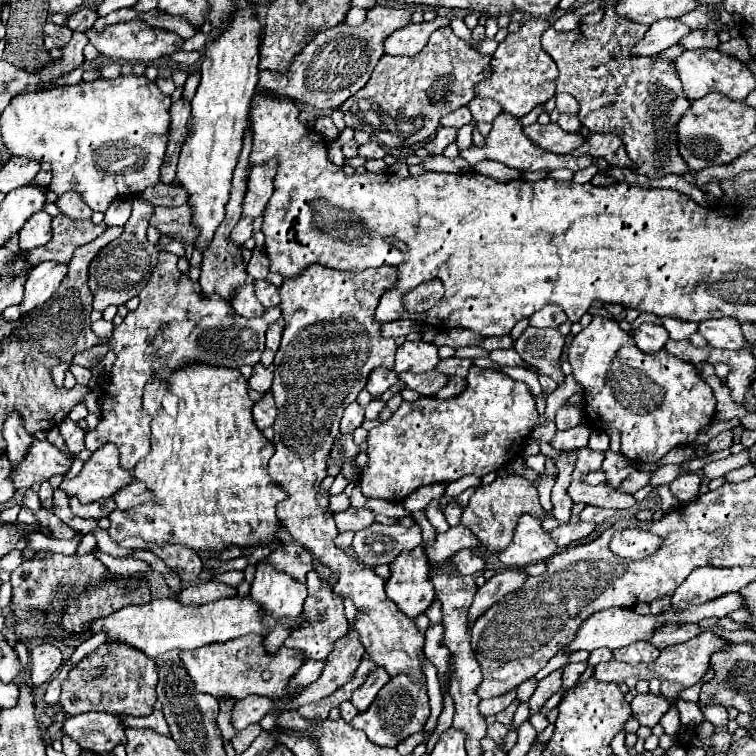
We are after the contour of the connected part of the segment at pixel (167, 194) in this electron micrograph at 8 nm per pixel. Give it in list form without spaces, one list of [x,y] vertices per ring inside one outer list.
[[[158,184],[150,190],[146,190],[144,194],[144,200],[152,202],[154,206],[182,206],[186,204],[186,196],[188,192],[182,192],[178,190],[178,186],[168,186],[168,184]]]

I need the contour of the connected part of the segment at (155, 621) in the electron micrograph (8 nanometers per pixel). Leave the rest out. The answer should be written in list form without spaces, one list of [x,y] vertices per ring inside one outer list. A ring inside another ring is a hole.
[[[250,596],[246,598],[222,598],[204,606],[186,606],[180,604],[176,598],[160,598],[152,600],[144,606],[128,606],[112,616],[106,616],[104,620],[92,622],[92,632],[106,632],[108,640],[126,642],[132,648],[142,650],[146,656],[156,658],[158,654],[164,654],[168,650],[196,650],[206,644],[214,642],[228,642],[238,636],[256,632],[266,636],[268,626],[262,622],[264,610],[260,604],[256,604]]]

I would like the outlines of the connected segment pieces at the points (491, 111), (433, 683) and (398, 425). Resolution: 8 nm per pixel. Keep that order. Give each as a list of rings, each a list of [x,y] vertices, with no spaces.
[[[474,98],[474,100],[468,104],[468,108],[470,108],[470,112],[472,112],[474,122],[480,122],[480,120],[492,122],[492,120],[502,112],[500,104],[498,104],[496,100],[490,100],[490,98]]]
[[[424,658],[422,667],[426,677],[427,694],[429,696],[429,704],[431,708],[431,714],[424,726],[424,730],[430,732],[431,735],[437,725],[437,719],[442,710],[443,698],[436,667],[427,658]]]
[[[472,366],[466,378],[466,390],[452,400],[420,398],[418,402],[402,402],[388,422],[372,428],[368,434],[368,468],[360,472],[360,490],[366,498],[382,498],[402,502],[420,486],[434,482],[454,482],[462,476],[474,474],[478,478],[498,470],[510,458],[518,458],[522,442],[530,436],[532,424],[538,420],[534,396],[526,382],[512,380],[510,376]]]

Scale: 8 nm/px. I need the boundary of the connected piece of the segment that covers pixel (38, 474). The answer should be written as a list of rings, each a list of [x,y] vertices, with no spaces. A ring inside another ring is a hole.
[[[34,440],[28,456],[22,460],[20,468],[12,472],[12,482],[16,490],[24,492],[34,482],[44,482],[54,474],[66,474],[72,466],[72,458],[66,456],[60,448],[50,444],[48,440]]]

